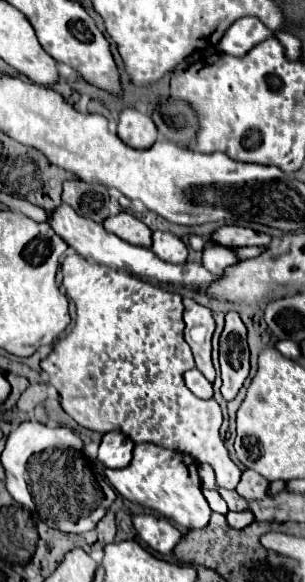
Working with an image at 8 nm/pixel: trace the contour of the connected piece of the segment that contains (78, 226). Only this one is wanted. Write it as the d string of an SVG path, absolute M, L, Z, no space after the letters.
M61 203L51 215L49 215L49 225L51 229L69 245L73 247L81 257L85 257L87 261L99 263L99 265L107 265L107 267L115 267L115 269L125 269L133 275L157 281L157 283L173 283L173 285L199 285L205 287L209 285L209 281L219 279L219 275L211 275L203 265L199 263L183 263L183 265L171 265L165 261L159 261L159 257L155 257L155 253L151 253L145 247L137 247L131 245L123 239L119 239L117 235L109 233L101 223L95 223L87 217L81 217L73 211L73 207Z

